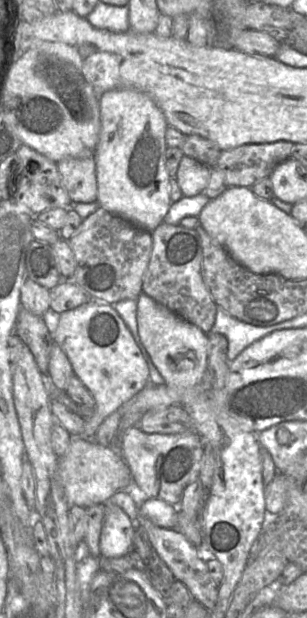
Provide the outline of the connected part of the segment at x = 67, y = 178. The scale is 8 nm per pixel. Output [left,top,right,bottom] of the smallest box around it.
[57,157,97,203]

